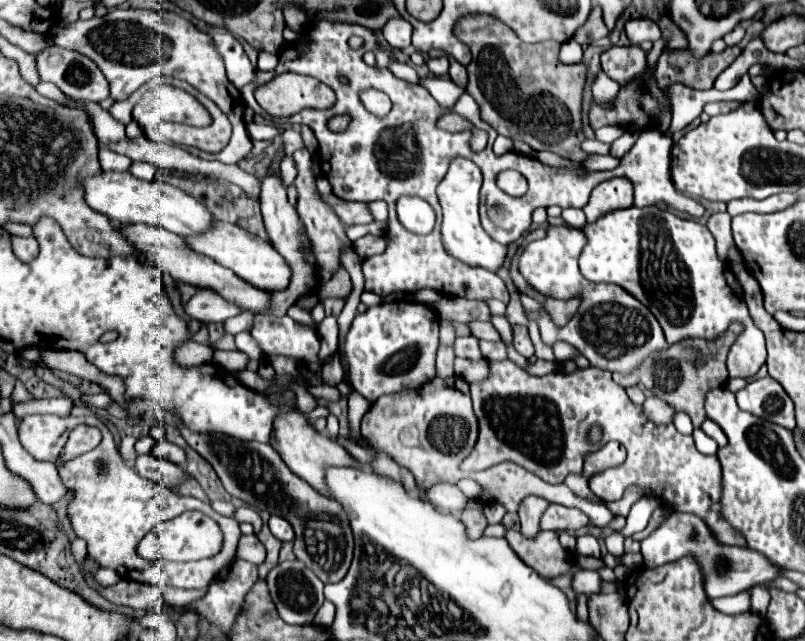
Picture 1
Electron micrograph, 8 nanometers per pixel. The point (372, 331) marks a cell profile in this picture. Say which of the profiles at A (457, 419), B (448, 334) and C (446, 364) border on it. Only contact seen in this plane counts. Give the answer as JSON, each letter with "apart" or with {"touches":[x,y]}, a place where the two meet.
{"A":{"touches":[405,388]},"B":{"touches":[439,332]},"C":{"touches":[435,359]}}

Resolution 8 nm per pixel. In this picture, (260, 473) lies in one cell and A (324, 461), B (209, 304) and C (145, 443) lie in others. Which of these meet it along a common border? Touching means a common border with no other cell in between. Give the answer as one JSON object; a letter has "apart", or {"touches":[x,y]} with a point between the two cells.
{"A":{"touches":[295,473]},"B":"apart","C":"apart"}

